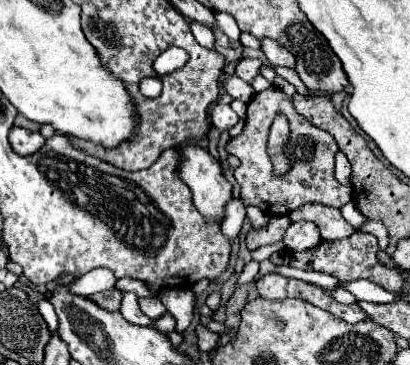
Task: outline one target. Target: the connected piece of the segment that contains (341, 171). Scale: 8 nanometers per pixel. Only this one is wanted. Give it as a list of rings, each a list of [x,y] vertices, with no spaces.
[[[342,151],[336,153],[336,179],[342,185],[350,185],[350,161],[342,155]]]

